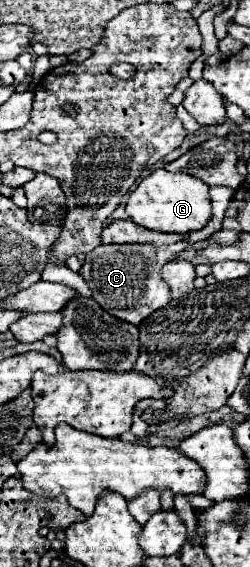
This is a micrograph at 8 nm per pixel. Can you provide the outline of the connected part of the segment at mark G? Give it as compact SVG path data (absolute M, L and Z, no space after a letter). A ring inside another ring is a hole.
M155 170L147 178L143 178L137 190L129 194L125 210L127 216L143 228L157 232L177 232L177 234L201 230L213 216L209 186L203 180L197 180L185 172L167 172L167 170Z

